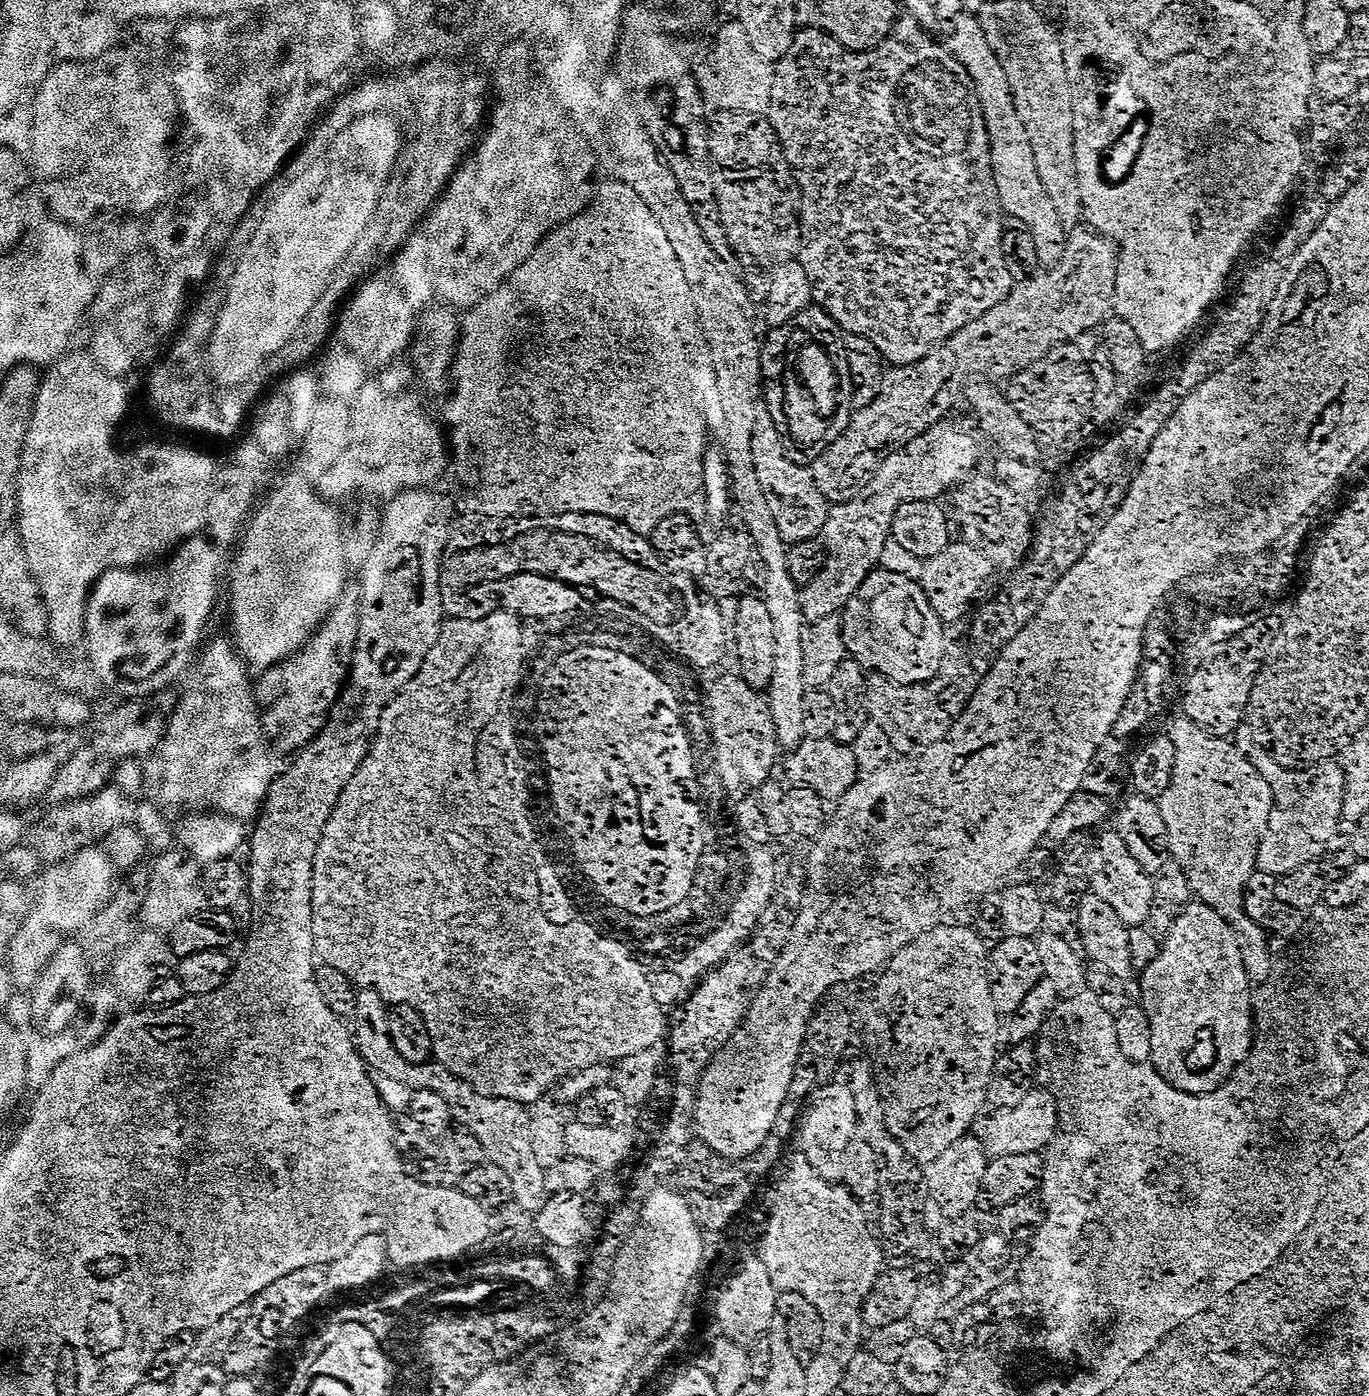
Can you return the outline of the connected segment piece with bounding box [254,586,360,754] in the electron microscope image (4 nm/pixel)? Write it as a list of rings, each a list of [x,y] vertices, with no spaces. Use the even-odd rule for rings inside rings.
[[[345,587],[340,601],[332,607],[312,639],[291,660],[267,669],[261,675],[264,677],[255,681],[254,695],[262,732],[275,751],[277,748],[280,752],[299,753],[320,735],[333,706],[340,700],[344,685],[348,683],[359,625],[360,589]]]

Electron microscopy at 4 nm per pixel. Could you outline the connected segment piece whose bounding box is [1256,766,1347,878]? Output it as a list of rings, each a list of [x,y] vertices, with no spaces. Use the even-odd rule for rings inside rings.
[[[1332,766],[1323,769],[1324,780],[1316,776],[1300,792],[1300,808],[1277,807],[1272,814],[1272,821],[1268,824],[1268,832],[1264,841],[1260,843],[1257,869],[1265,876],[1277,878],[1295,877],[1303,873],[1315,860],[1324,856],[1324,851],[1336,840],[1336,835],[1342,829],[1344,788],[1347,780],[1343,771],[1332,769]]]

